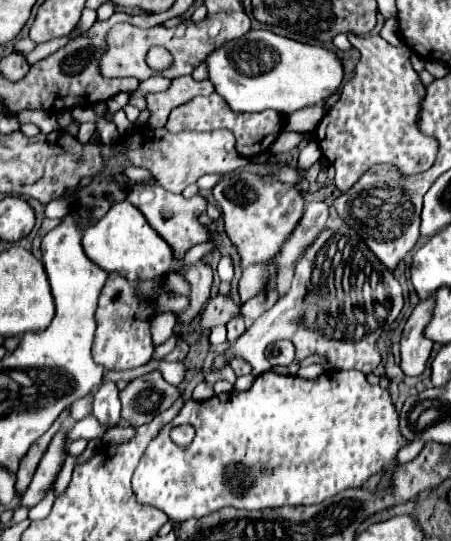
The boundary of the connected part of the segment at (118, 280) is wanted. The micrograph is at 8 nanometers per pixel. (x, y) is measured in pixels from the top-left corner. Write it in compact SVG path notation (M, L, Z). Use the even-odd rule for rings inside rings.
M118 274L108 276L96 312L98 330L92 348L94 362L102 364L106 370L116 370L116 372L146 366L154 354L154 344L150 338L152 316L154 316L154 308L144 296L136 294L136 284L124 280Z

